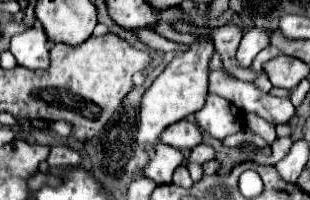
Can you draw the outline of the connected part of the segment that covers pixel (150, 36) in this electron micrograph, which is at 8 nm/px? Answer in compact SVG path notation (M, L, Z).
M147 28L136 29L134 33L140 41L142 41L154 50L159 50L163 52L169 52L173 50L185 52L188 49L188 46L170 41L165 37L157 34L153 30Z

